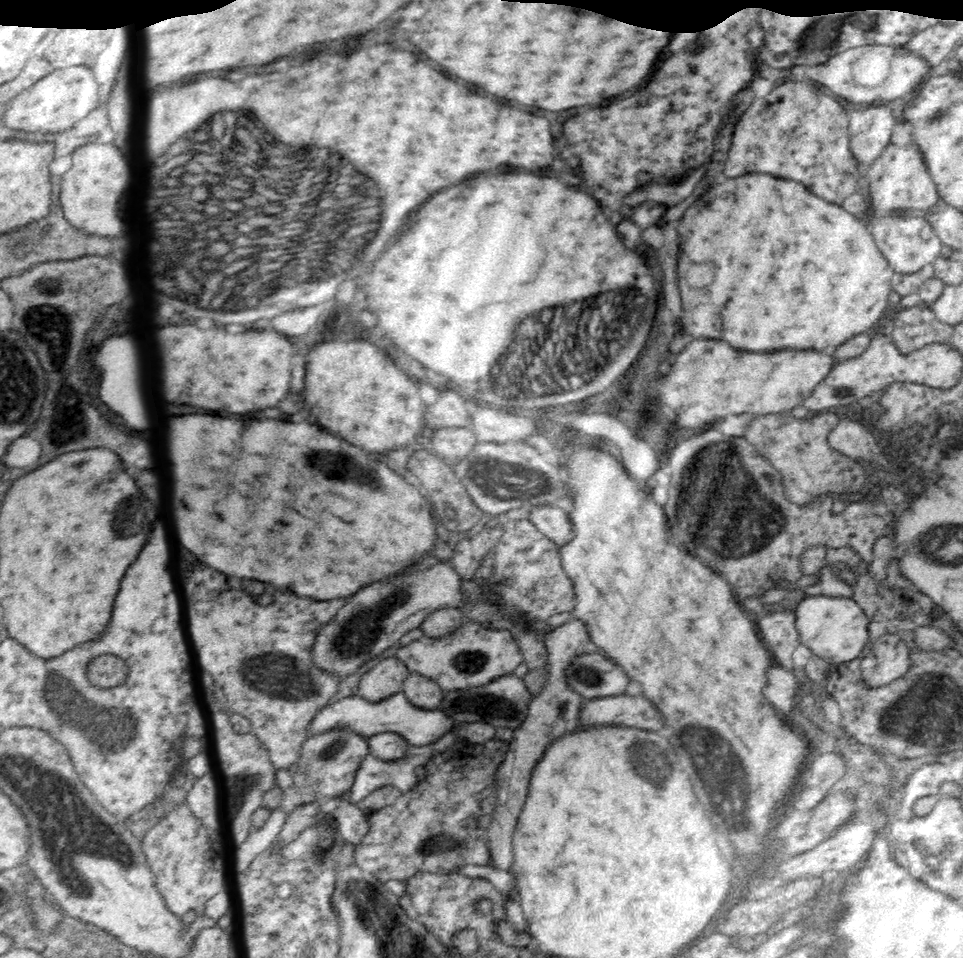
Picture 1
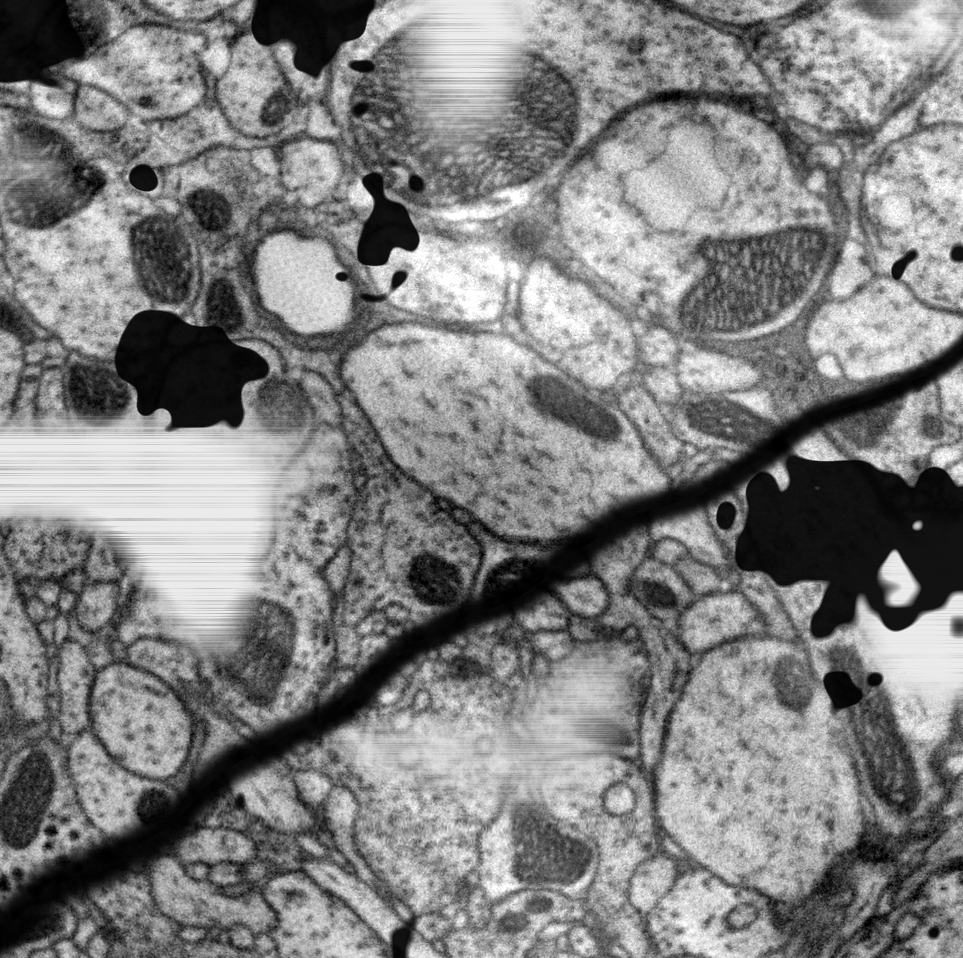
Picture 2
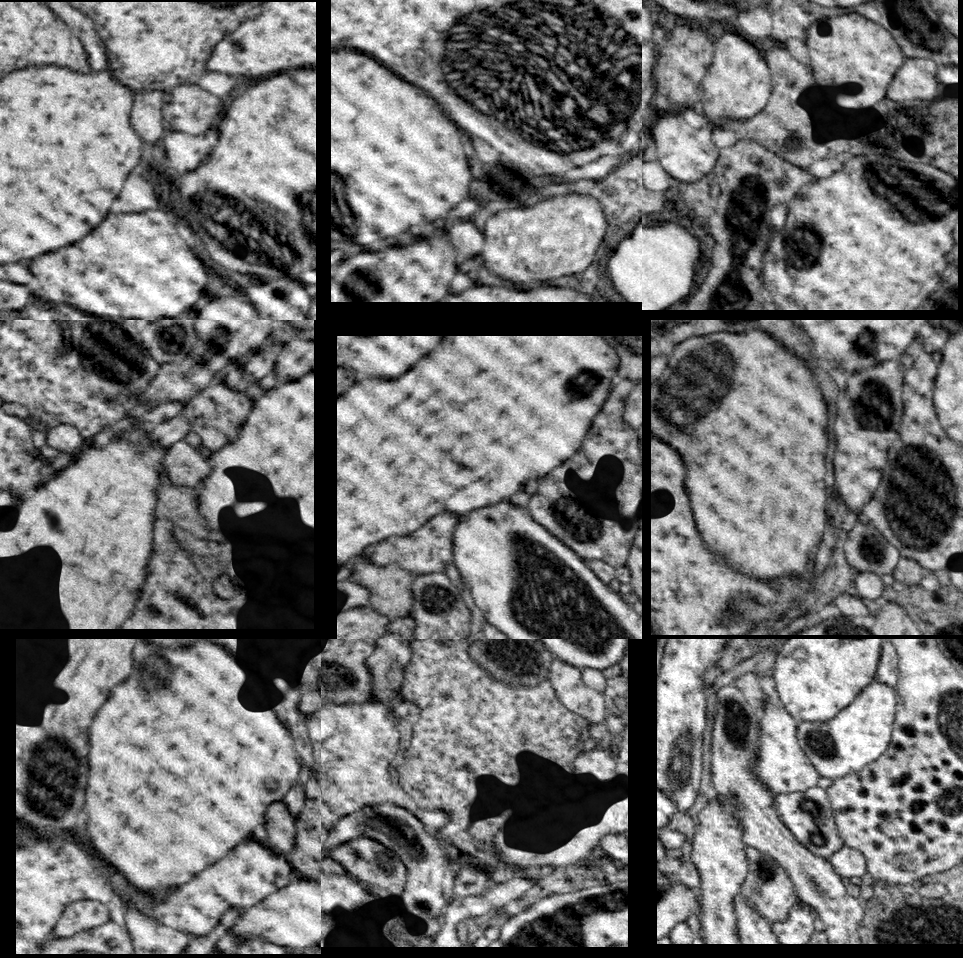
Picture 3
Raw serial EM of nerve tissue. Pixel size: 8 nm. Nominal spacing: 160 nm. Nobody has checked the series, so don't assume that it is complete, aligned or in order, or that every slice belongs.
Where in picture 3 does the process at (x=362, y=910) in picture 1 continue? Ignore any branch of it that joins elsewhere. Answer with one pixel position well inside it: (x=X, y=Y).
(x=430, y=875)

